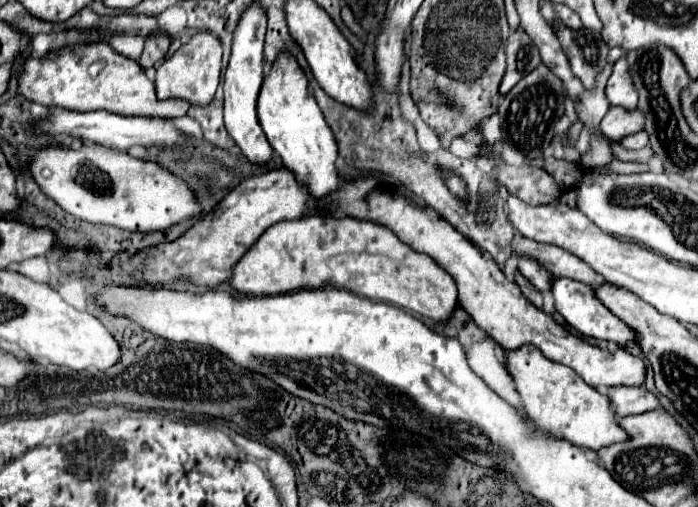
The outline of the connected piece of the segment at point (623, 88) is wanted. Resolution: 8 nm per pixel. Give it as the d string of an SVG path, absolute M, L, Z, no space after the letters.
M622 56L612 70L612 76L606 86L606 96L610 100L610 106L622 106L626 110L634 110L638 104L638 92L634 88L634 82L630 80L630 68L626 64L626 58Z

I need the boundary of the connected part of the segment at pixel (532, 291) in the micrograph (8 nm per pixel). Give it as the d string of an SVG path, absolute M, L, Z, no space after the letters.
M516 272L516 276L514 276L514 280L516 280L516 284L520 286L520 290L522 290L522 294L526 296L526 300L530 300L536 308L542 308L542 304L544 304L544 300L542 300L542 292L538 292L520 272Z

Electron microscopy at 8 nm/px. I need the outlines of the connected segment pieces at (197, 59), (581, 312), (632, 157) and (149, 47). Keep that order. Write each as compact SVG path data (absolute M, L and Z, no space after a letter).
M198 32L186 44L182 44L180 50L174 52L174 56L170 56L162 64L158 64L156 80L154 80L156 94L160 100L182 98L194 106L206 106L212 102L214 92L218 88L220 70L222 70L220 40L212 32Z
M554 278L552 280L552 288L550 288L552 296L554 296L554 306L556 310L564 316L564 320L576 328L580 334L584 336L592 336L592 338L602 338L602 340L612 340L618 346L624 346L628 340L634 340L634 332L622 322L618 320L594 294L594 290L582 282L570 280L570 278Z
M610 142L610 148L612 148L612 154L616 160L622 160L622 162L648 162L648 158L652 156L652 148L646 146L642 150L626 150L626 148L620 148L618 142Z
M150 34L146 38L146 42L144 42L144 52L142 52L140 60L138 60L140 66L148 68L148 66L156 66L160 60L164 60L164 56L166 56L166 52L170 48L170 42L172 40L166 34L160 34L160 36Z

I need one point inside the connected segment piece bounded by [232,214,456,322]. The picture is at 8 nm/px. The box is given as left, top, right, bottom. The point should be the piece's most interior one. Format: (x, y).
(318, 251)

